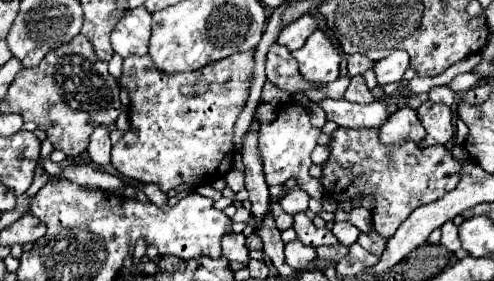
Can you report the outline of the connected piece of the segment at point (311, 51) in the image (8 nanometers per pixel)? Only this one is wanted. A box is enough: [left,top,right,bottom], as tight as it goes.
[292,30,340,82]

